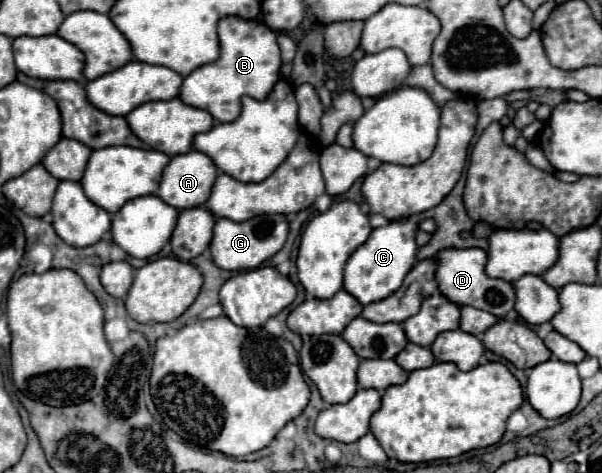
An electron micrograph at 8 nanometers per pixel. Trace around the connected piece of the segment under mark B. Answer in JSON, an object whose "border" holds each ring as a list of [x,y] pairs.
{"border":[[[222,17],[218,21],[220,33],[220,57],[214,63],[206,63],[184,77],[180,87],[180,99],[186,105],[208,111],[216,121],[234,121],[240,113],[240,97],[250,95],[258,101],[266,99],[274,83],[280,79],[280,49],[276,33],[270,31],[260,19]]]}

